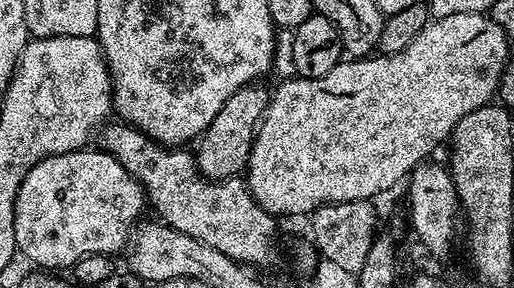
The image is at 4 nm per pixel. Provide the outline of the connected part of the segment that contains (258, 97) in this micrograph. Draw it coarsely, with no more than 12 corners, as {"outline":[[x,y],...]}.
{"outline":[[235,91],[201,134],[195,156],[207,179],[246,172],[271,96]]}

